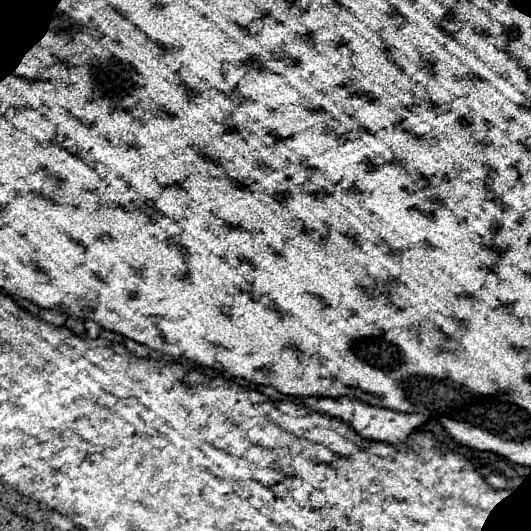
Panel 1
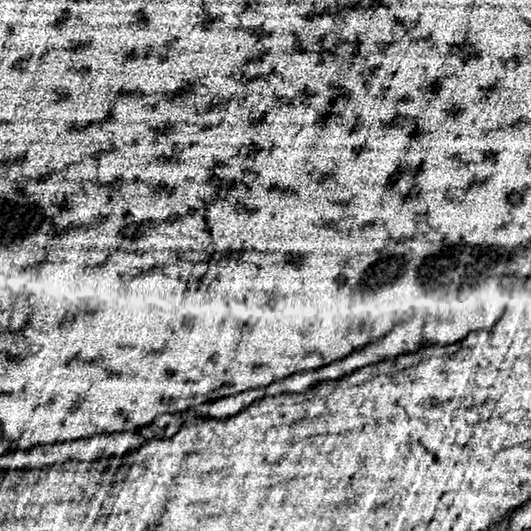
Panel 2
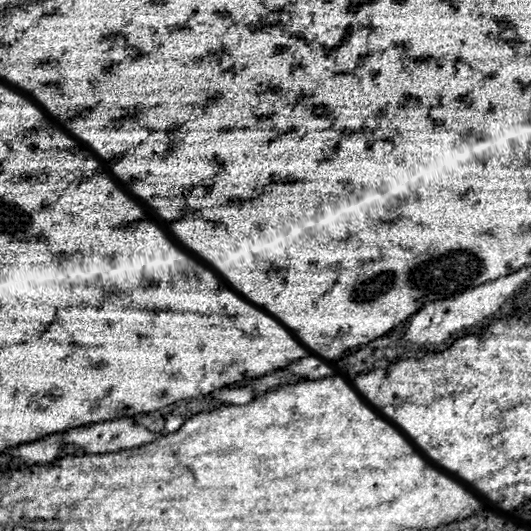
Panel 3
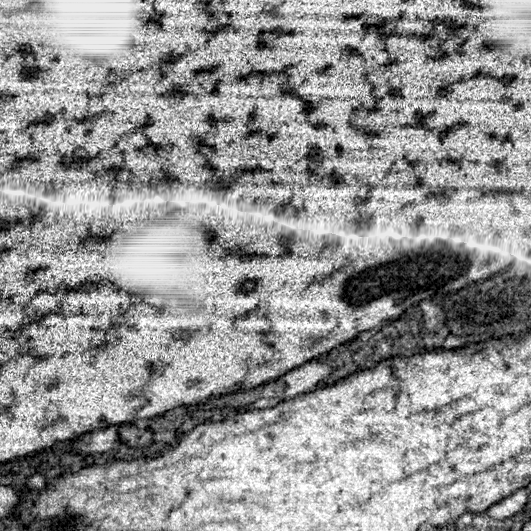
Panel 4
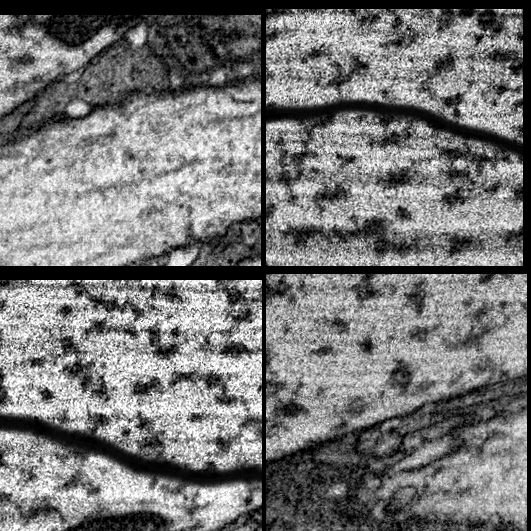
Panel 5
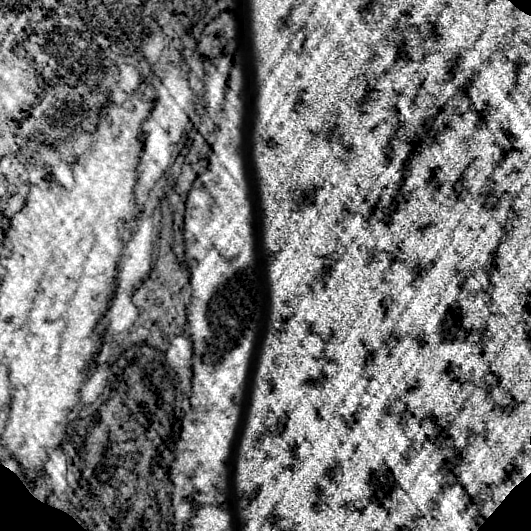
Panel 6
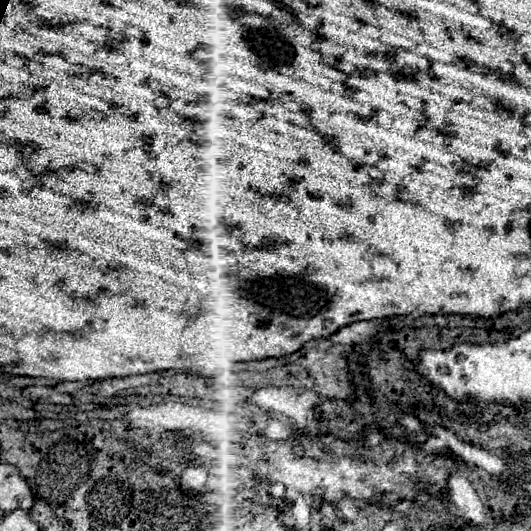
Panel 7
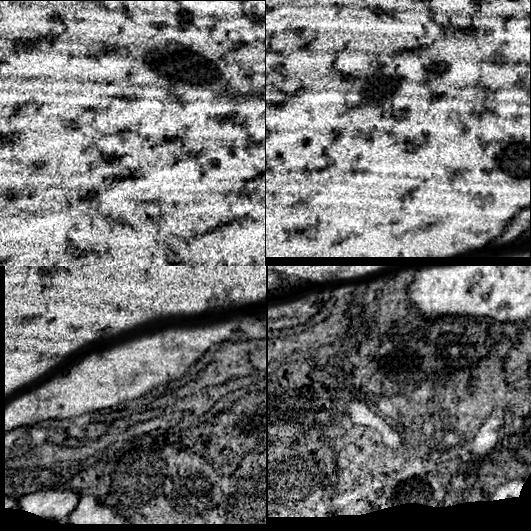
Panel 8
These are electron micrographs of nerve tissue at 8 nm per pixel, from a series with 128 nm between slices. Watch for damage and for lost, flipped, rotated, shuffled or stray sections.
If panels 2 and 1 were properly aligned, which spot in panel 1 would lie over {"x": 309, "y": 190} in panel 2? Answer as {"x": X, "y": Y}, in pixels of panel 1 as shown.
{"x": 351, "y": 237}

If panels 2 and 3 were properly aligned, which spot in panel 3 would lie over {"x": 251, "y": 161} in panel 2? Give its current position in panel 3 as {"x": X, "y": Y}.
{"x": 242, "y": 175}

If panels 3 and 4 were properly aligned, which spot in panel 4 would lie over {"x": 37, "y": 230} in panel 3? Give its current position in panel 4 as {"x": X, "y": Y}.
{"x": 43, "y": 237}

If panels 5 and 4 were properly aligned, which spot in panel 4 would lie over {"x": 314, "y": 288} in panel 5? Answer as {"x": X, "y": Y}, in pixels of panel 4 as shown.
{"x": 58, "y": 290}

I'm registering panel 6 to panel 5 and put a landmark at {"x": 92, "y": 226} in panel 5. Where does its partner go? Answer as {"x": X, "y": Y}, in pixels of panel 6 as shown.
{"x": 40, "y": 234}

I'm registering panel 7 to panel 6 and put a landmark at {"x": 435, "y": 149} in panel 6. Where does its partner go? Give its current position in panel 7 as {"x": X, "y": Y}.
{"x": 112, "y": 119}

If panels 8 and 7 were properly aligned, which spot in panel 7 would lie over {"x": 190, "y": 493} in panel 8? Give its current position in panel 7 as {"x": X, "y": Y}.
{"x": 115, "y": 480}

